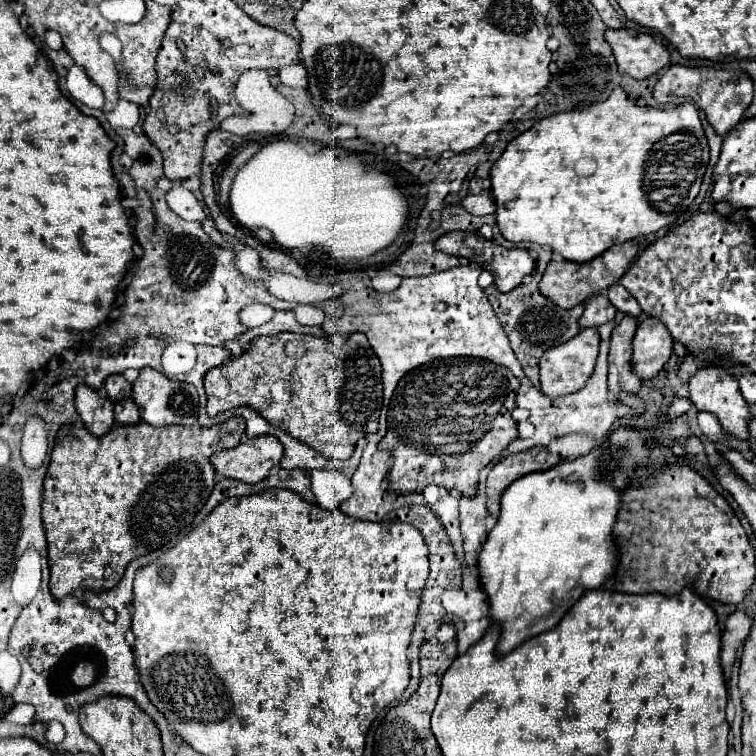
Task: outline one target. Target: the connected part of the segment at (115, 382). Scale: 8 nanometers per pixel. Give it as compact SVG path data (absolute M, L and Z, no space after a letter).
M113 375L109 377L109 381L105 381L105 395L111 401L119 401L119 399L129 399L131 397L131 383L125 381L123 375Z

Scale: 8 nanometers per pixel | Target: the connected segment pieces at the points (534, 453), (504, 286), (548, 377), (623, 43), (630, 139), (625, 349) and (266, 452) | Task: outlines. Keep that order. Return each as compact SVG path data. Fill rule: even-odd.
M533 447L515 455L509 455L505 459L501 459L489 473L487 479L487 509L491 513L491 517L499 517L499 509L501 509L501 495L503 491L517 481L523 475L535 473L535 471L547 471L553 469L555 465L559 465L561 457L551 453L545 447Z
M453 231L453 233L447 233L441 239L437 239L435 247L439 251L443 251L443 253L451 253L451 255L457 255L457 257L467 257L467 259L477 261L479 265L483 265L489 273L493 273L495 285L503 293L519 287L521 281L523 281L523 277L531 275L533 269L535 269L535 263L533 263L533 259L531 259L531 255L529 255L527 249L505 249L505 247L497 245L495 241L487 241L485 237L479 237L477 233Z
M583 329L573 341L567 341L565 345L557 345L555 349L549 349L549 353L543 353L539 361L541 369L541 391L547 397L559 397L559 395L569 395L585 387L587 379L591 377L595 369L595 361L599 355L599 333L597 329Z
M607 29L609 41L621 75L647 79L669 65L669 53L653 35L643 35L633 29Z
M617 87L617 89L613 89L613 93L609 95L607 101L597 103L597 105L591 105L589 109L579 109L579 111L573 111L573 113L557 113L553 117L547 117L547 119L535 123L529 131L525 131L523 135L519 135L515 141L511 141L507 145L505 153L497 159L497 163L491 169L491 183L493 183L491 185L491 193L493 193L495 203L497 203L495 217L497 217L497 225L501 229L501 235L507 241L511 241L511 243L527 241L527 243L537 243L537 245L549 245L563 259L573 261L573 263L585 263L585 261L591 261L591 259L603 255L605 249L609 249L615 243L633 241L633 239L637 239L641 235L647 237L647 235L653 235L653 233L661 231L663 227L673 225L677 221L677 217L681 215L681 211L687 209L687 201L693 201L699 195L699 187L701 187L701 181L703 181L703 175L705 175L705 169L707 169L707 163L709 163L709 145L707 145L703 127L699 125L699 113L697 113L697 109L691 103L673 107L669 111L649 109L649 107L637 107L635 101L629 99L629 97L625 97L625 95L627 93L621 87ZM653 149L655 149L655 175L647 173L647 161L649 161L649 155L653 153Z
M623 317L611 337L611 351L609 351L609 391L613 397L619 397L621 391L637 393L641 389L641 379L633 373L631 367L631 343L635 335L637 319Z
M263 435L245 441L235 449L215 453L211 457L211 465L221 477L243 483L259 483L271 473L273 467L279 465L281 457L281 443L271 435Z

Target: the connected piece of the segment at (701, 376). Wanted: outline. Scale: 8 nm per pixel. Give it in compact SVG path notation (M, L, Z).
M703 367L689 379L689 393L691 393L691 401L695 403L695 407L699 411L713 413L721 421L721 427L727 435L733 435L743 441L749 439L749 421L753 419L753 415L749 411L749 403L741 395L739 383L733 375L729 375L721 367Z

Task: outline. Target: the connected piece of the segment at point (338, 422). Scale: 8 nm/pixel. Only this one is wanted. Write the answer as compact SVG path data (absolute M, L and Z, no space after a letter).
M279 333L273 337L257 337L249 351L245 351L241 357L235 357L205 375L205 391L209 417L247 405L263 419L267 419L269 425L285 429L291 437L313 447L327 459L339 461L345 461L353 455L355 443L361 437L377 431L379 411L383 403L381 363L363 333L349 335L343 349L335 349L325 337L313 335Z

